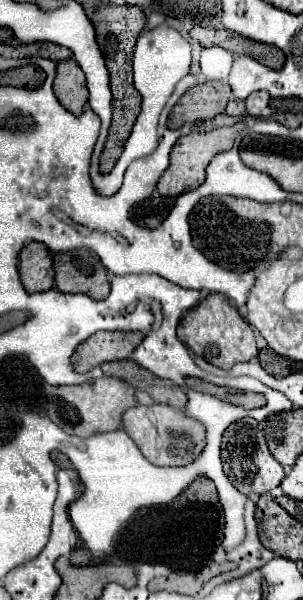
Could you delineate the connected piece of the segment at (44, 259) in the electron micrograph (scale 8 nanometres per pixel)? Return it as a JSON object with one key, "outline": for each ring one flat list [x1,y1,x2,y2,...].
{"outline":[[30,242,22,248,20,278,26,292,44,292,54,286,52,254,42,242]]}

